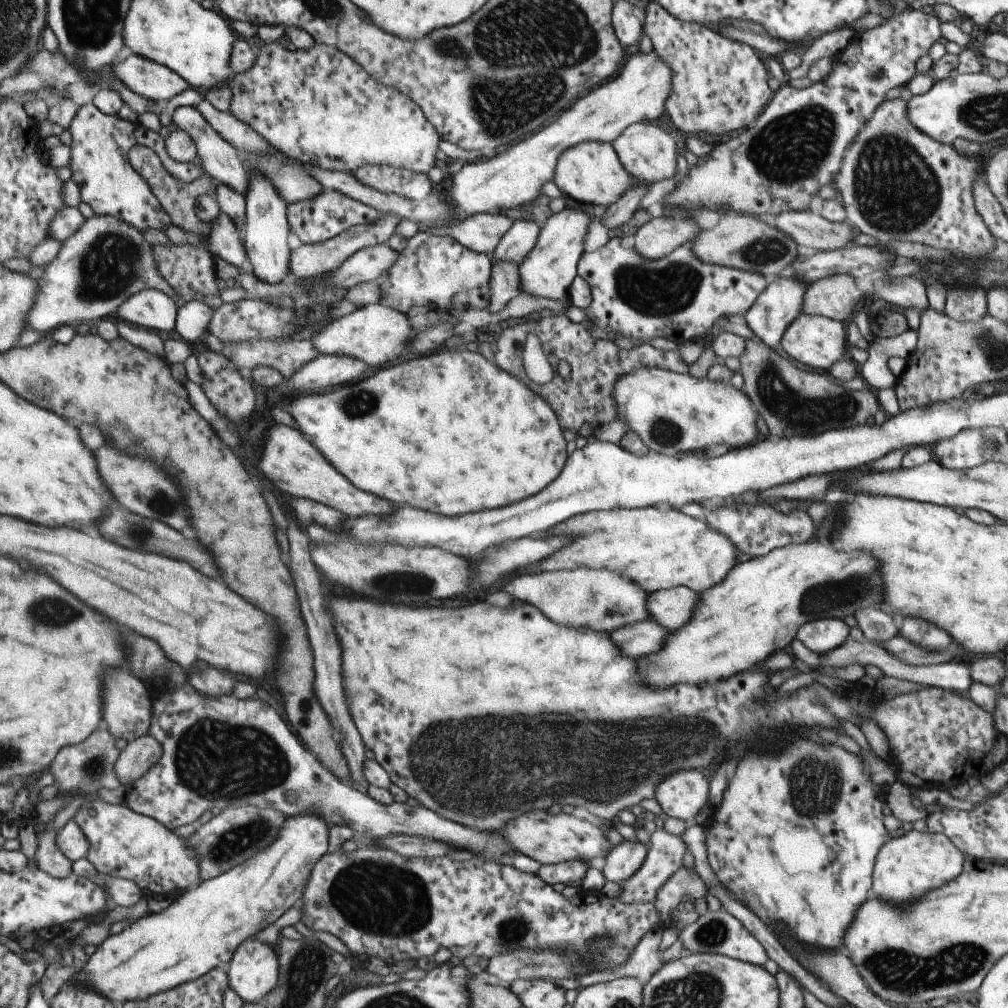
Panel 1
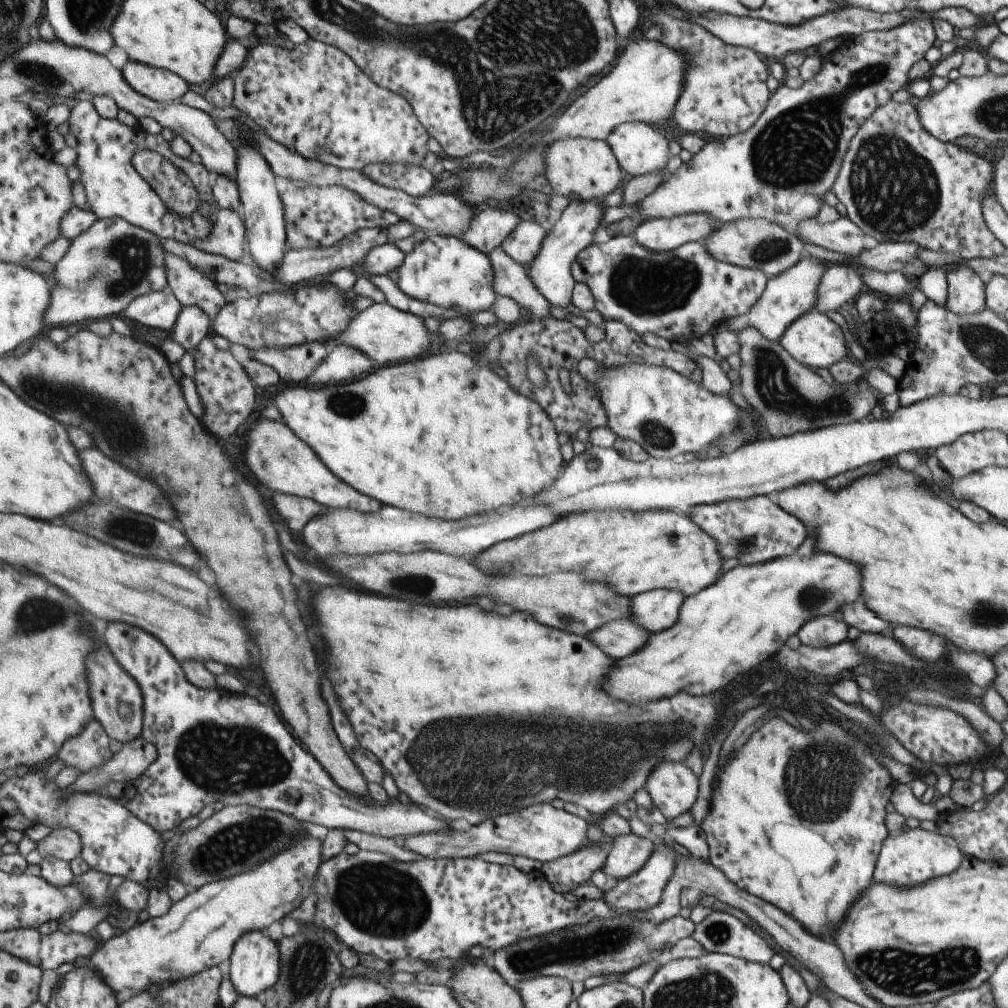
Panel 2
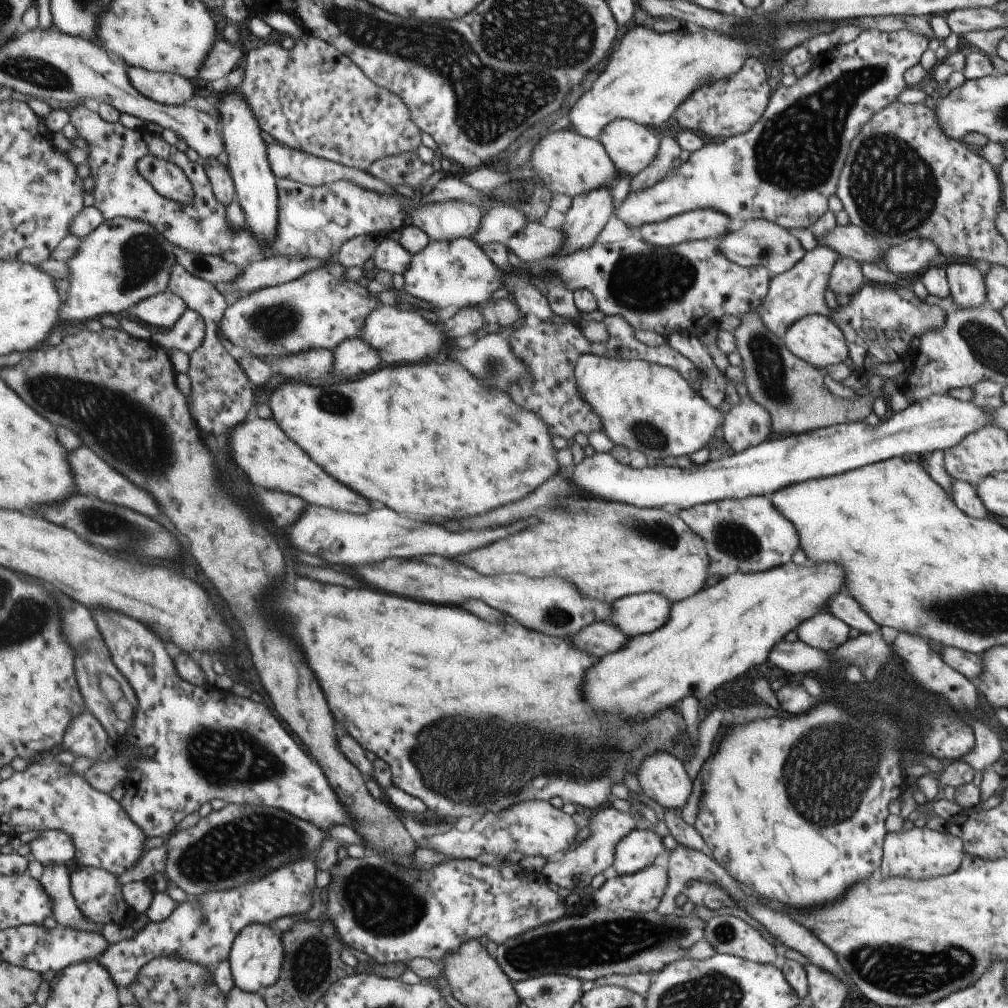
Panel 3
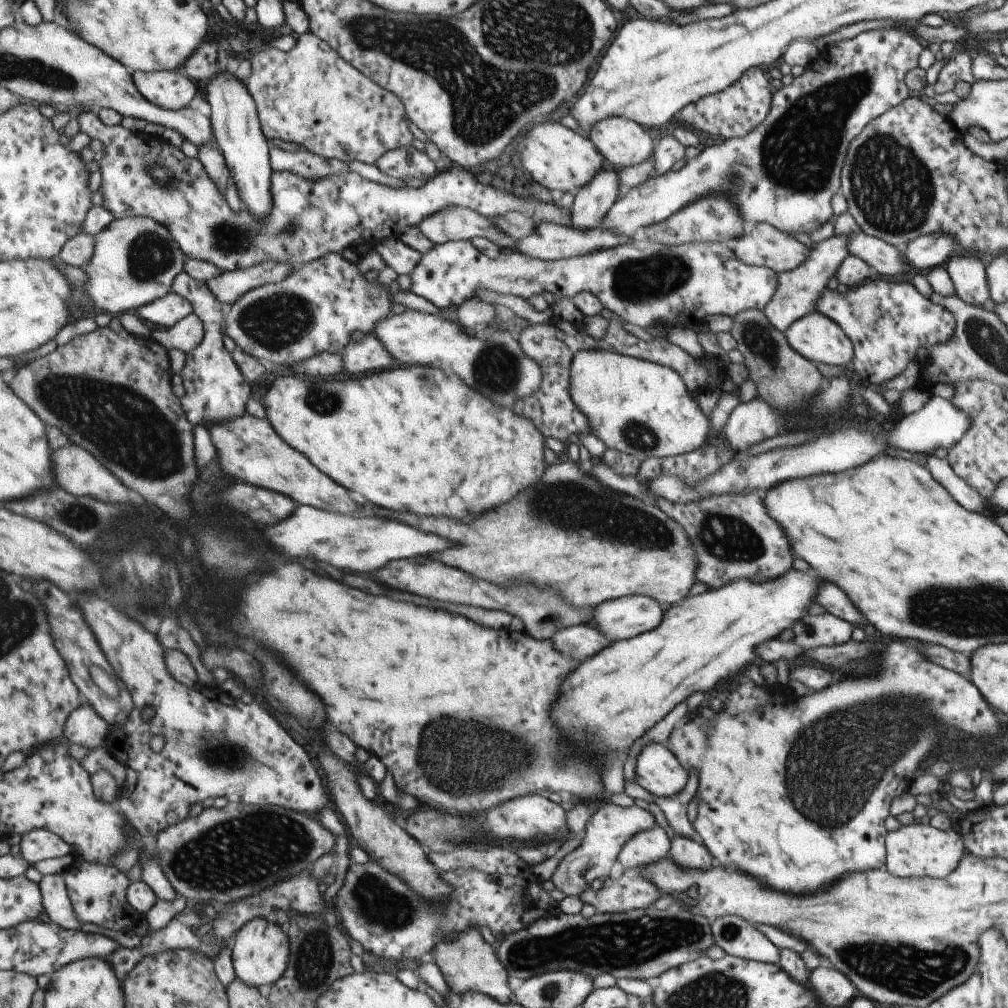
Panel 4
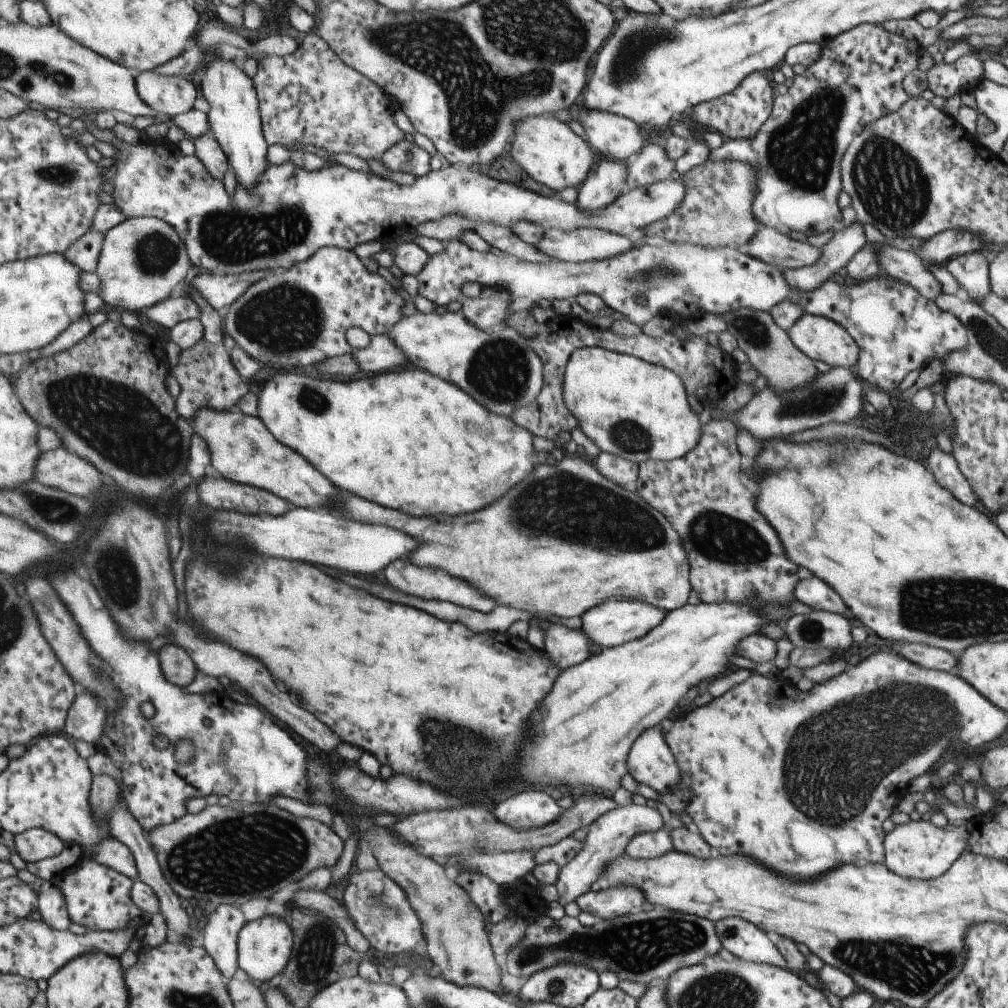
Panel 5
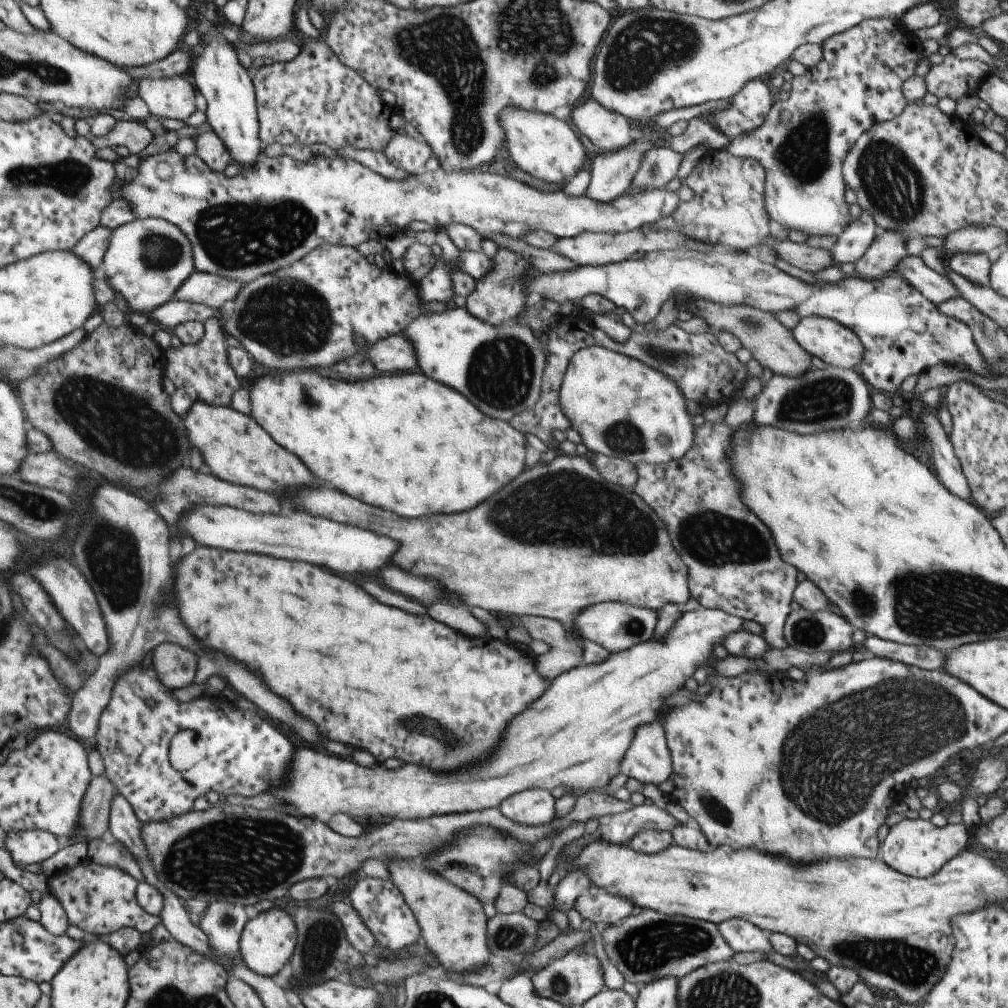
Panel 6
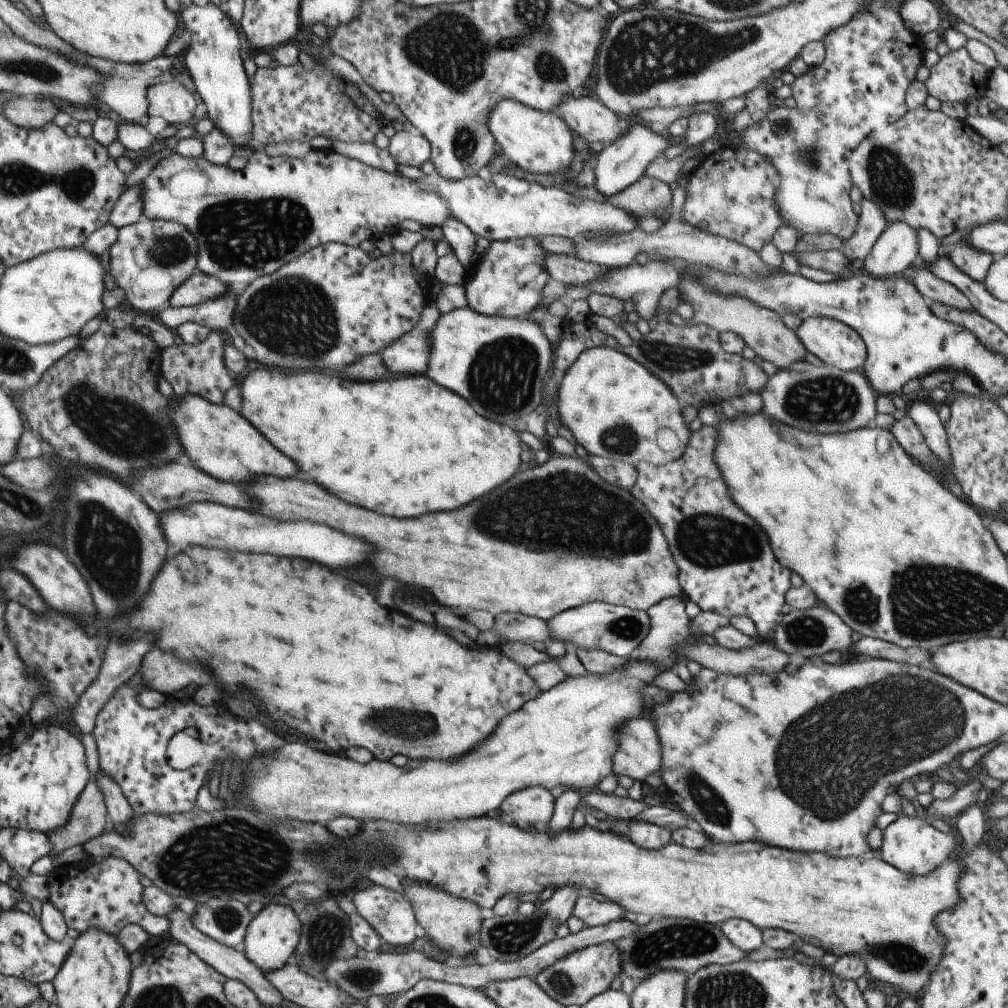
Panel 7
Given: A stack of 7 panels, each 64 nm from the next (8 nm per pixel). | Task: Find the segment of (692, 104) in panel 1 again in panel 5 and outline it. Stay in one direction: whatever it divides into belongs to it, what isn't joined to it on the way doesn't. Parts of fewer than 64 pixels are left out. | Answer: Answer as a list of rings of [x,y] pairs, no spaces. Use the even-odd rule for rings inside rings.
[[[752,72],[738,84],[733,92],[713,101],[696,104],[689,108],[687,116],[706,130],[721,133],[723,138],[745,139],[752,137],[758,131],[761,123],[770,115],[772,100],[773,90],[769,87],[769,82],[760,72]]]

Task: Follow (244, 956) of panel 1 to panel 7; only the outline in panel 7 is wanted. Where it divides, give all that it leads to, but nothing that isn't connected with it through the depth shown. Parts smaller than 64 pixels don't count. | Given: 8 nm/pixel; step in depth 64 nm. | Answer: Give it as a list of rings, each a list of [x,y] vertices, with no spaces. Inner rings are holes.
[[[266,901],[264,907],[247,925],[243,954],[261,972],[269,972],[283,966],[287,957],[296,950],[301,923],[291,907]]]

